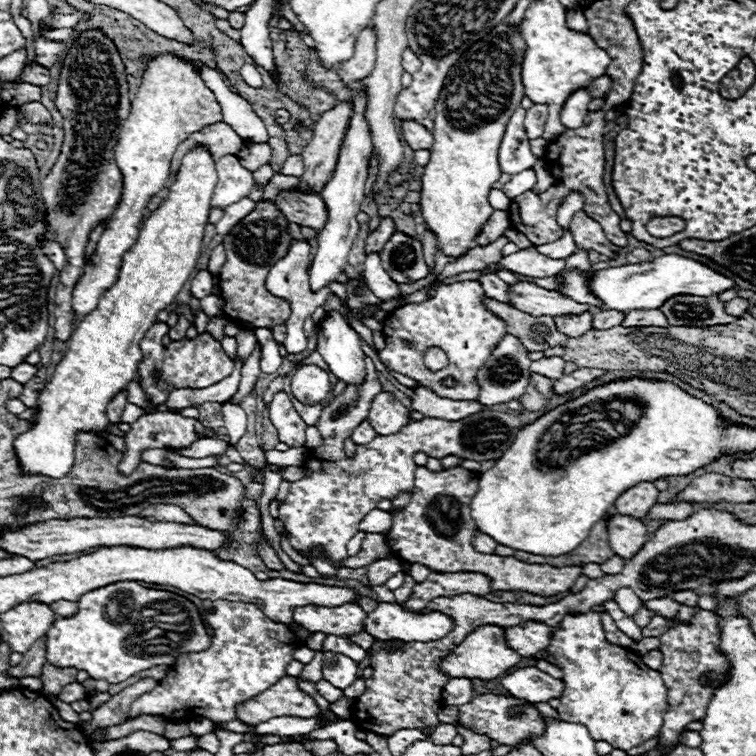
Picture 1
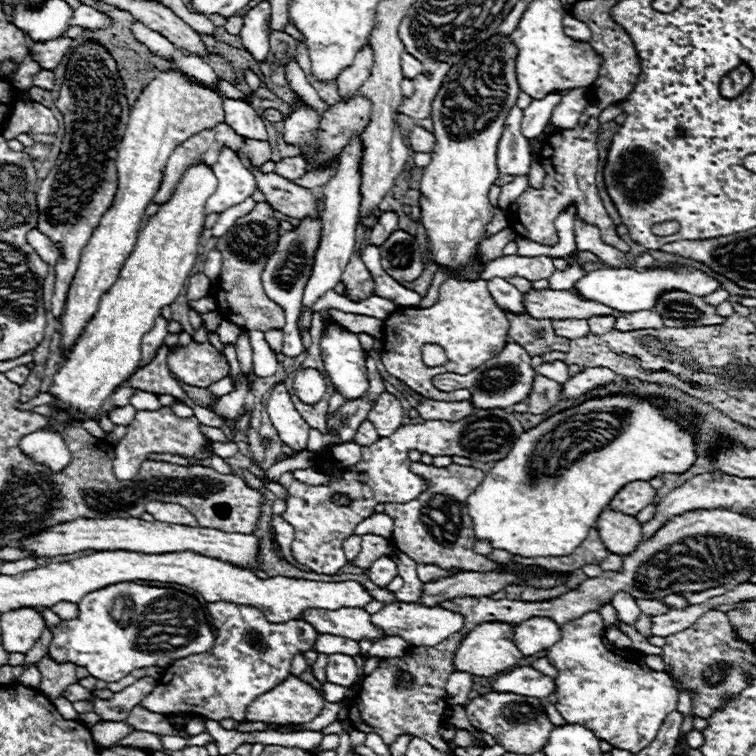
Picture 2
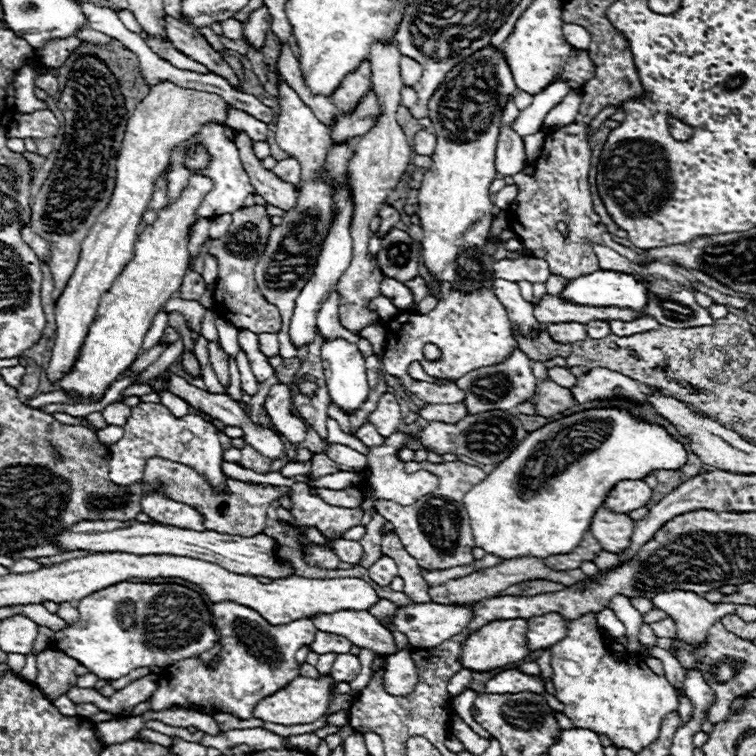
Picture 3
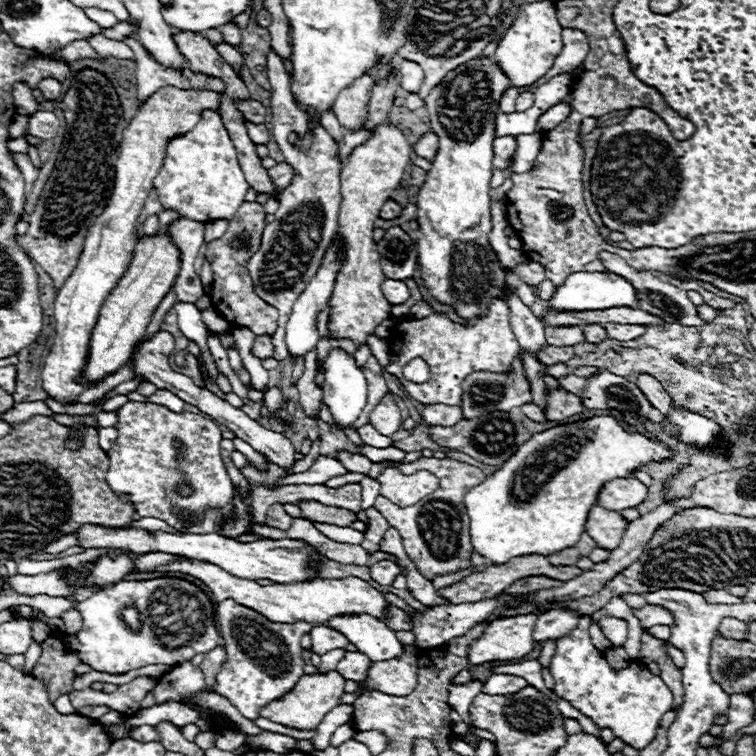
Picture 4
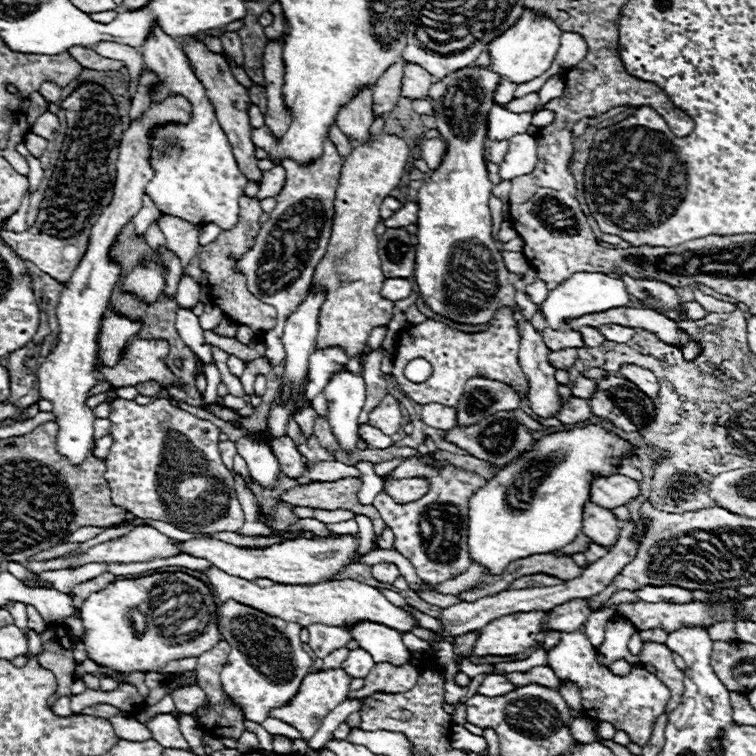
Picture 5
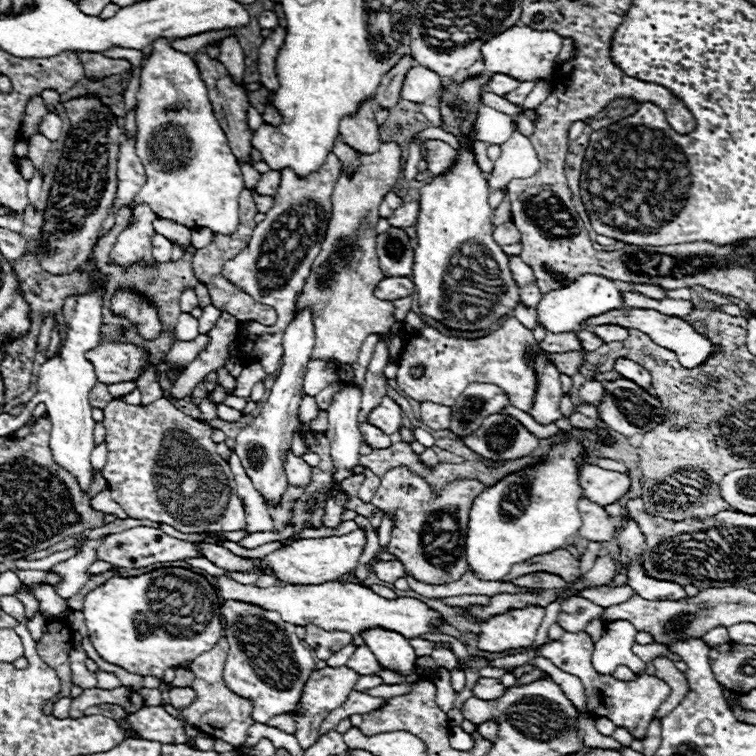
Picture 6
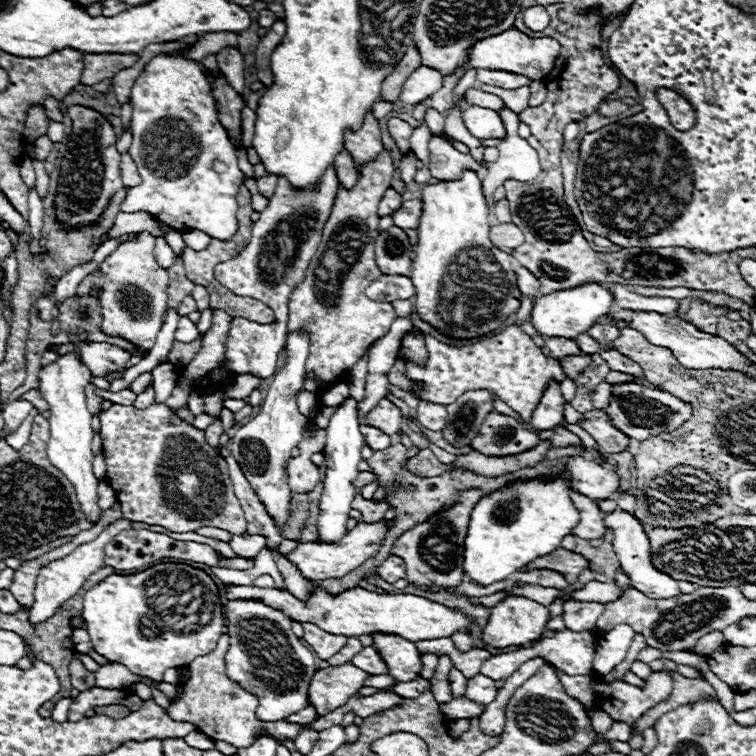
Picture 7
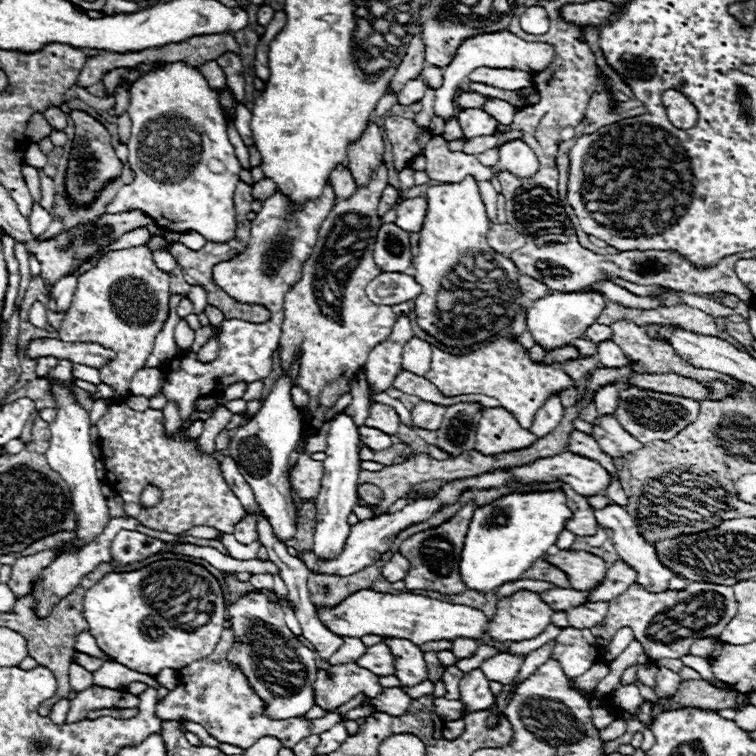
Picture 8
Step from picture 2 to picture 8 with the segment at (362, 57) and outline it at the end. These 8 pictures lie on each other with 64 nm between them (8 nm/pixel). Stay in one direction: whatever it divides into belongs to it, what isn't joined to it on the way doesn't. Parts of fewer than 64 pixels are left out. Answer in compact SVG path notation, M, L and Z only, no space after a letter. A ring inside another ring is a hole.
M370 120L362 136L348 146L348 166L358 186L370 180L370 170L382 164L384 142L380 128Z

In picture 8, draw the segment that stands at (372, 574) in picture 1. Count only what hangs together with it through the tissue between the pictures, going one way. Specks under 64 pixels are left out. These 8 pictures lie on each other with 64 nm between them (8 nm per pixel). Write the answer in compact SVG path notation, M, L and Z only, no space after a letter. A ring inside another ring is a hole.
M394 554L394 556L386 562L386 566L382 568L382 578L384 578L384 580L388 580L388 582L404 580L404 576L406 576L408 568L410 568L408 560L406 560L404 556L400 556L400 554Z

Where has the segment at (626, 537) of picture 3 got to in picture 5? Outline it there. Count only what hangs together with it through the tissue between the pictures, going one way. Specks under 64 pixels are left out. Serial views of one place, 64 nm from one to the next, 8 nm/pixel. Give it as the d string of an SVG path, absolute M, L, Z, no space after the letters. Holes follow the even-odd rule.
M586 504L586 516L582 534L586 534L594 544L614 546L620 534L620 520L608 508L598 508L596 504Z

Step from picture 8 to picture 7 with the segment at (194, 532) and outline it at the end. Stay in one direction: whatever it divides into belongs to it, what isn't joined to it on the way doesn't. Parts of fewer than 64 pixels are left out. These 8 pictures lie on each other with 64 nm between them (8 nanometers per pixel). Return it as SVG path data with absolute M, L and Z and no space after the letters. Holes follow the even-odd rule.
M202 527L195 531L197 534L205 536L205 537L211 537L218 540L222 540L224 542L229 542L232 538L232 534L228 533L225 530L220 530L218 528L212 528L212 527Z

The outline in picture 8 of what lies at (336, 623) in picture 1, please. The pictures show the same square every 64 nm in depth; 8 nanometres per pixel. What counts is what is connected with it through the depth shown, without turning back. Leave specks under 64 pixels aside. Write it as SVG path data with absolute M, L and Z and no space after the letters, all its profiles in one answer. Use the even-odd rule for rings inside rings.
M384 638L382 642L388 644L394 656L394 676L402 682L402 686L412 686L426 680L424 652L416 644L402 638Z

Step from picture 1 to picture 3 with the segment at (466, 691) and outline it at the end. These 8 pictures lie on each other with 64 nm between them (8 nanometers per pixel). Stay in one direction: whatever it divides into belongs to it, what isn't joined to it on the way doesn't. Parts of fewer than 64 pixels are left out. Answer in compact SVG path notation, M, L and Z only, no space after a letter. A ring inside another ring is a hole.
M462 668L460 672L456 672L456 674L448 680L448 692L450 692L450 696L454 698L454 696L462 694L466 688L470 688L470 682L472 682L472 672L470 672L470 670Z

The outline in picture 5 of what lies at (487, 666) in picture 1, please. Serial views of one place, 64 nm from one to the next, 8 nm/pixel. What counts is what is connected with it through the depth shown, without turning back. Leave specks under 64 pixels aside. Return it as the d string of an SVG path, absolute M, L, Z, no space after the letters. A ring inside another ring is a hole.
M542 610L516 612L500 616L480 630L478 642L472 654L476 658L484 656L516 656L530 650L536 644L538 626L544 618Z

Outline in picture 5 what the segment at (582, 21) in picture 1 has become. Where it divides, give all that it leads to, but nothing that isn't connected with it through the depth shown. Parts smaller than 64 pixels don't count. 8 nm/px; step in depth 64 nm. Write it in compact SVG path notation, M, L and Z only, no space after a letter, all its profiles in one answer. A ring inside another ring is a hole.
M564 32L562 34L562 46L560 46L560 52L556 54L550 70L546 74L554 76L554 74L564 74L566 70L570 70L572 66L576 66L580 60L584 60L588 52L588 46L586 46L586 40L576 34L576 32Z

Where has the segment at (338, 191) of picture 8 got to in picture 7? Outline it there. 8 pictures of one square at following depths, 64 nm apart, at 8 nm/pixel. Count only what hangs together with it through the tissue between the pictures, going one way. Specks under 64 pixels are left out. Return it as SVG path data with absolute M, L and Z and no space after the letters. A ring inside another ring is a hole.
M346 148L336 156L334 166L336 166L336 174L340 178L340 184L344 184L346 188L354 186L354 182L358 178L358 164L352 160L352 156Z

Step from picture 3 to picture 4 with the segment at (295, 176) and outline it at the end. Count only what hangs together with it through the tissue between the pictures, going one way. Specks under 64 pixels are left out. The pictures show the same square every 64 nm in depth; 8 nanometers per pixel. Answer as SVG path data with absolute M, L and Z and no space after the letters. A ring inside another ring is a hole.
M286 162L276 164L276 166L270 168L268 172L270 172L274 184L280 186L280 188L286 188L286 186L292 182L292 178L294 178L294 168L292 168L290 164L286 164Z

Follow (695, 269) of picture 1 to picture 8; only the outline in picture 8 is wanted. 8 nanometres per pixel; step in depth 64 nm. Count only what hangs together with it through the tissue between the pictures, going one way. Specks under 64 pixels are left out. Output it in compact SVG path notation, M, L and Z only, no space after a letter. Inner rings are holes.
M580 290L580 292L554 292L544 298L538 298L528 306L526 324L532 332L534 340L544 346L544 350L550 350L554 346L572 344L576 338L584 336L584 330L596 322L596 318L602 314L606 306L606 298L598 290Z

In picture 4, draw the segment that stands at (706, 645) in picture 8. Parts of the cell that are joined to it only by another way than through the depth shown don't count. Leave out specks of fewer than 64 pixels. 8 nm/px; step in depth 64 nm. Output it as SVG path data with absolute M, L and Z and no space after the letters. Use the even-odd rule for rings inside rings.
M726 618L720 622L718 626L720 634L724 634L726 638L736 638L736 640L746 640L746 632L748 632L748 624L740 622L736 618Z

